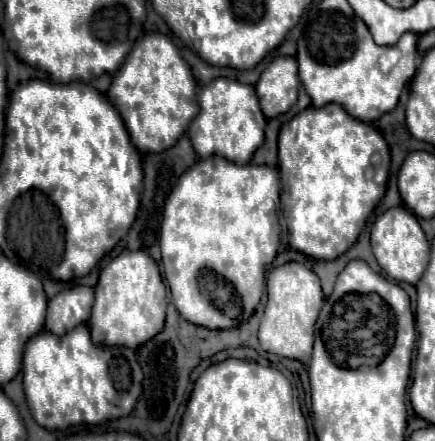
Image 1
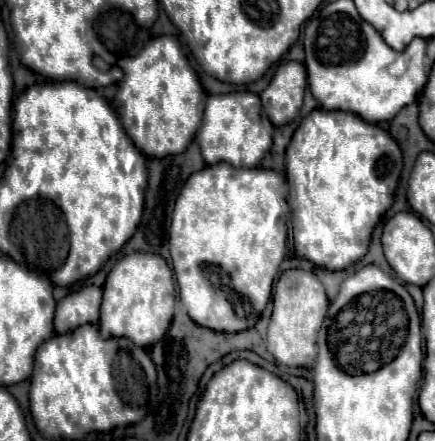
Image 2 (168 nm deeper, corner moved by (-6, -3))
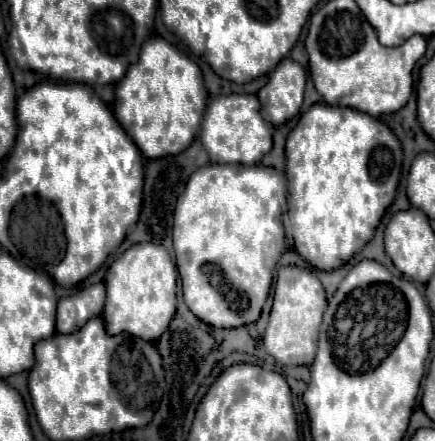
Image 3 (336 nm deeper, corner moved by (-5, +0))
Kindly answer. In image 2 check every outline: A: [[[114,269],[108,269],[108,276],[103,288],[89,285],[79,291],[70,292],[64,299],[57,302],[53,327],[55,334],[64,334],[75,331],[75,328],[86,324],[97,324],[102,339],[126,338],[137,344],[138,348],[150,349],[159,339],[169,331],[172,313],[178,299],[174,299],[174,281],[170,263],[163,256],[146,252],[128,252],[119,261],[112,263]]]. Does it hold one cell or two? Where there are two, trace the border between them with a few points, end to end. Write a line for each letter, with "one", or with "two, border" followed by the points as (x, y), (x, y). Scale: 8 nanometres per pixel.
A: two, border (103, 288), (100, 306), (98, 324)

